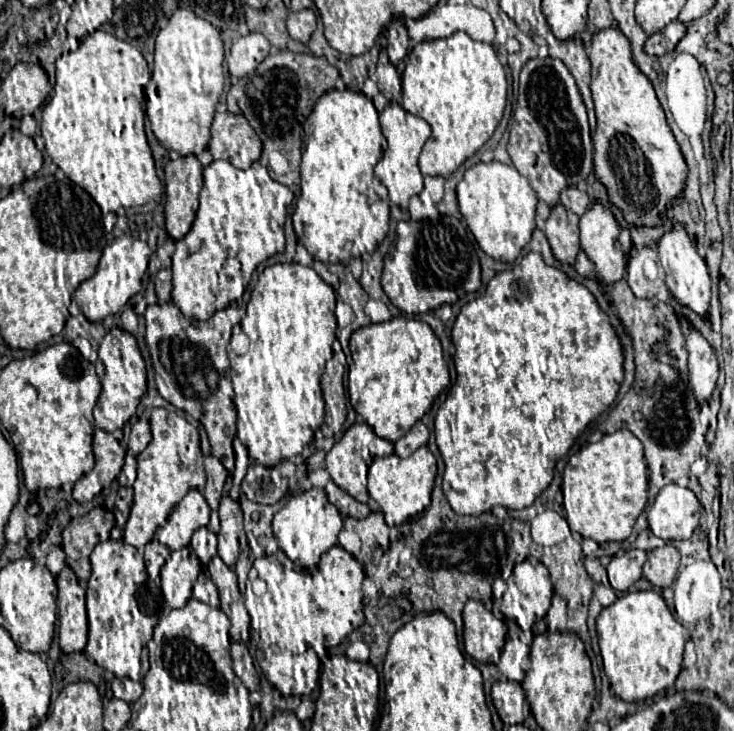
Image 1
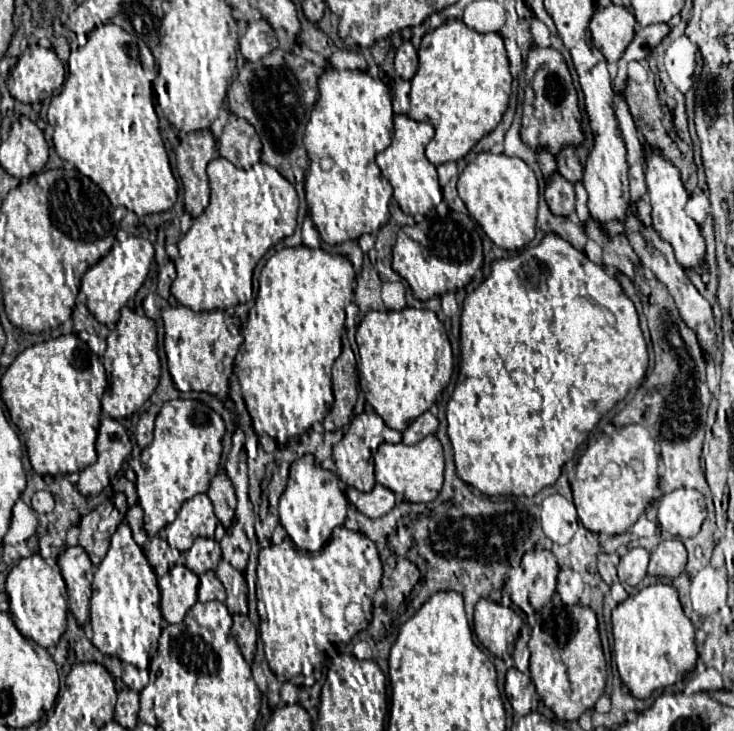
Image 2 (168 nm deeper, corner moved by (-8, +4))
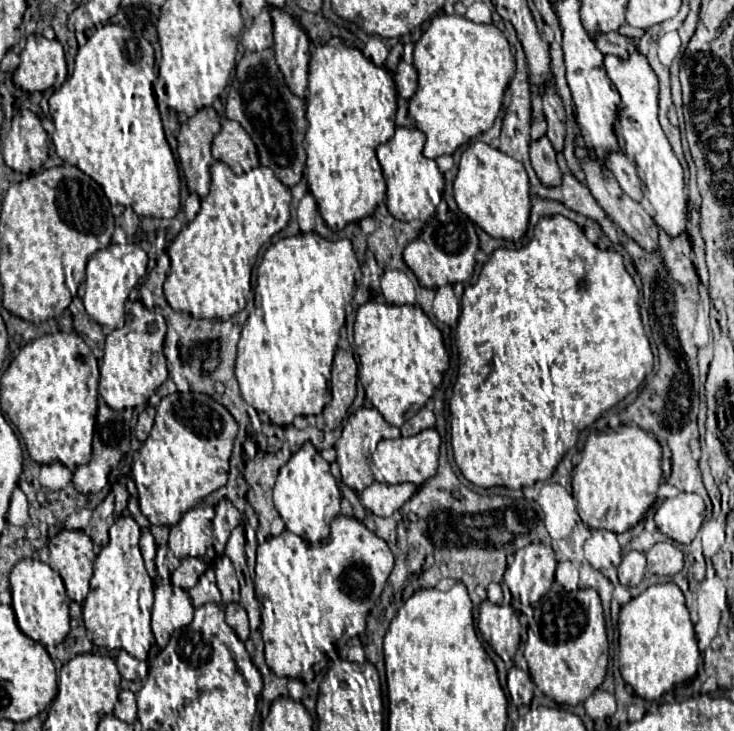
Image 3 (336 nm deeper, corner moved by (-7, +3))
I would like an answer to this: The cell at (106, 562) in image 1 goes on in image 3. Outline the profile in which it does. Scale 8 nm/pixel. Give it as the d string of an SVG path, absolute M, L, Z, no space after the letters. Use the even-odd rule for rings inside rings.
M121 516L109 530L109 542L95 558L91 592L83 602L83 622L91 640L109 650L127 650L131 656L145 660L155 643L151 632L153 582L143 566L139 550L141 528L131 516Z

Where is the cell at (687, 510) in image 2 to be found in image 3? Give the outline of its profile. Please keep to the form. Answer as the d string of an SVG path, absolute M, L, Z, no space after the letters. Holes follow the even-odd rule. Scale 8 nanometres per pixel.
M681 492L679 496L665 500L655 514L657 528L681 544L693 542L701 528L703 518L705 518L703 498L687 492Z

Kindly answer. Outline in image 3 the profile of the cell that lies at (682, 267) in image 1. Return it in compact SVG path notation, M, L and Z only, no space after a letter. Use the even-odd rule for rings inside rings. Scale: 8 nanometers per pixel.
M631 50L627 58L619 58L613 54L603 56L603 66L607 70L609 80L621 94L621 104L617 108L617 128L619 134L625 138L621 150L635 160L637 176L643 184L643 194L651 202L655 210L655 222L665 228L671 236L677 236L687 226L685 216L685 180L683 168L667 142L665 132L657 120L657 98L659 98L659 84L653 68L639 50Z

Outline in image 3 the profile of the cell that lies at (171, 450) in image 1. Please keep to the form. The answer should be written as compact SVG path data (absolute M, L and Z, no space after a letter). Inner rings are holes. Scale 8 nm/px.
M175 392L175 394L165 396L159 402L153 430L151 430L149 438L145 440L143 448L139 450L139 454L133 462L133 468L131 468L133 482L139 490L141 512L149 518L151 524L163 524L163 526L177 524L181 520L183 512L191 510L205 496L209 496L211 492L215 492L227 484L229 458L231 458L233 440L237 436L237 430L239 430L239 426L237 426L235 418L231 416L231 412L207 394Z

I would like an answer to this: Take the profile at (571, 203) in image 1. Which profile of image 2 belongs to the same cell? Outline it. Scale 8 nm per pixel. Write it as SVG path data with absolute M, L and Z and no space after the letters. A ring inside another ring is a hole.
M562 149L562 153L558 155L556 163L558 163L558 173L560 173L564 179L568 179L570 183L578 183L578 181L584 179L584 177L582 177L584 171L582 171L582 165L580 165L574 149Z

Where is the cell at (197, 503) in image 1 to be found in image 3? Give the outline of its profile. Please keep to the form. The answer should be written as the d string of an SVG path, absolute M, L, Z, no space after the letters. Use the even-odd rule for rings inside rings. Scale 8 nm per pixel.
M211 506L191 508L179 520L179 524L171 528L169 548L177 558L187 558L187 556L199 558L207 552L213 538L213 526L211 526L213 516L215 510Z

